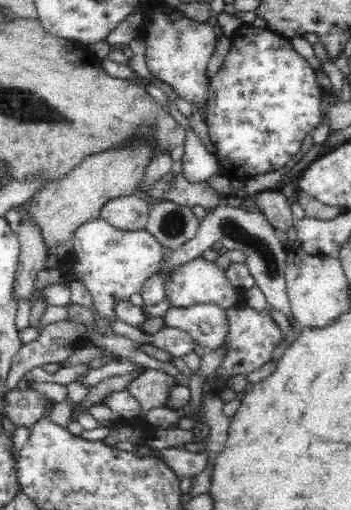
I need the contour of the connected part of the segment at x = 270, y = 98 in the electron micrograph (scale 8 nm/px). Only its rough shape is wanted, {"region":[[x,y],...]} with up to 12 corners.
{"region":[[242,24],[210,78],[220,170],[284,168],[322,122],[318,72]]}

